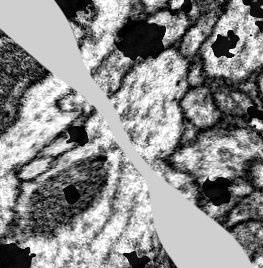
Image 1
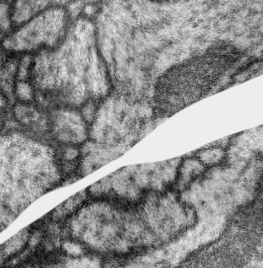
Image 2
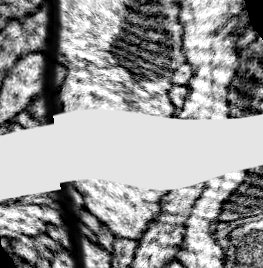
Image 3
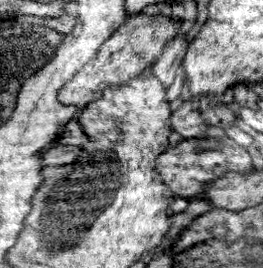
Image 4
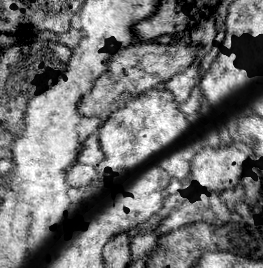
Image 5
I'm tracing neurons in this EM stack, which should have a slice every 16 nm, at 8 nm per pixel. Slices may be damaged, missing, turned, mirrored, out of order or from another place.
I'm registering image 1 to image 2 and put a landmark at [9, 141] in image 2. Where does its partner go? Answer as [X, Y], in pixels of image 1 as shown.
[246, 64]

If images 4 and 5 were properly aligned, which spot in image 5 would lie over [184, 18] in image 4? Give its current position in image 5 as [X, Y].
[202, 44]

